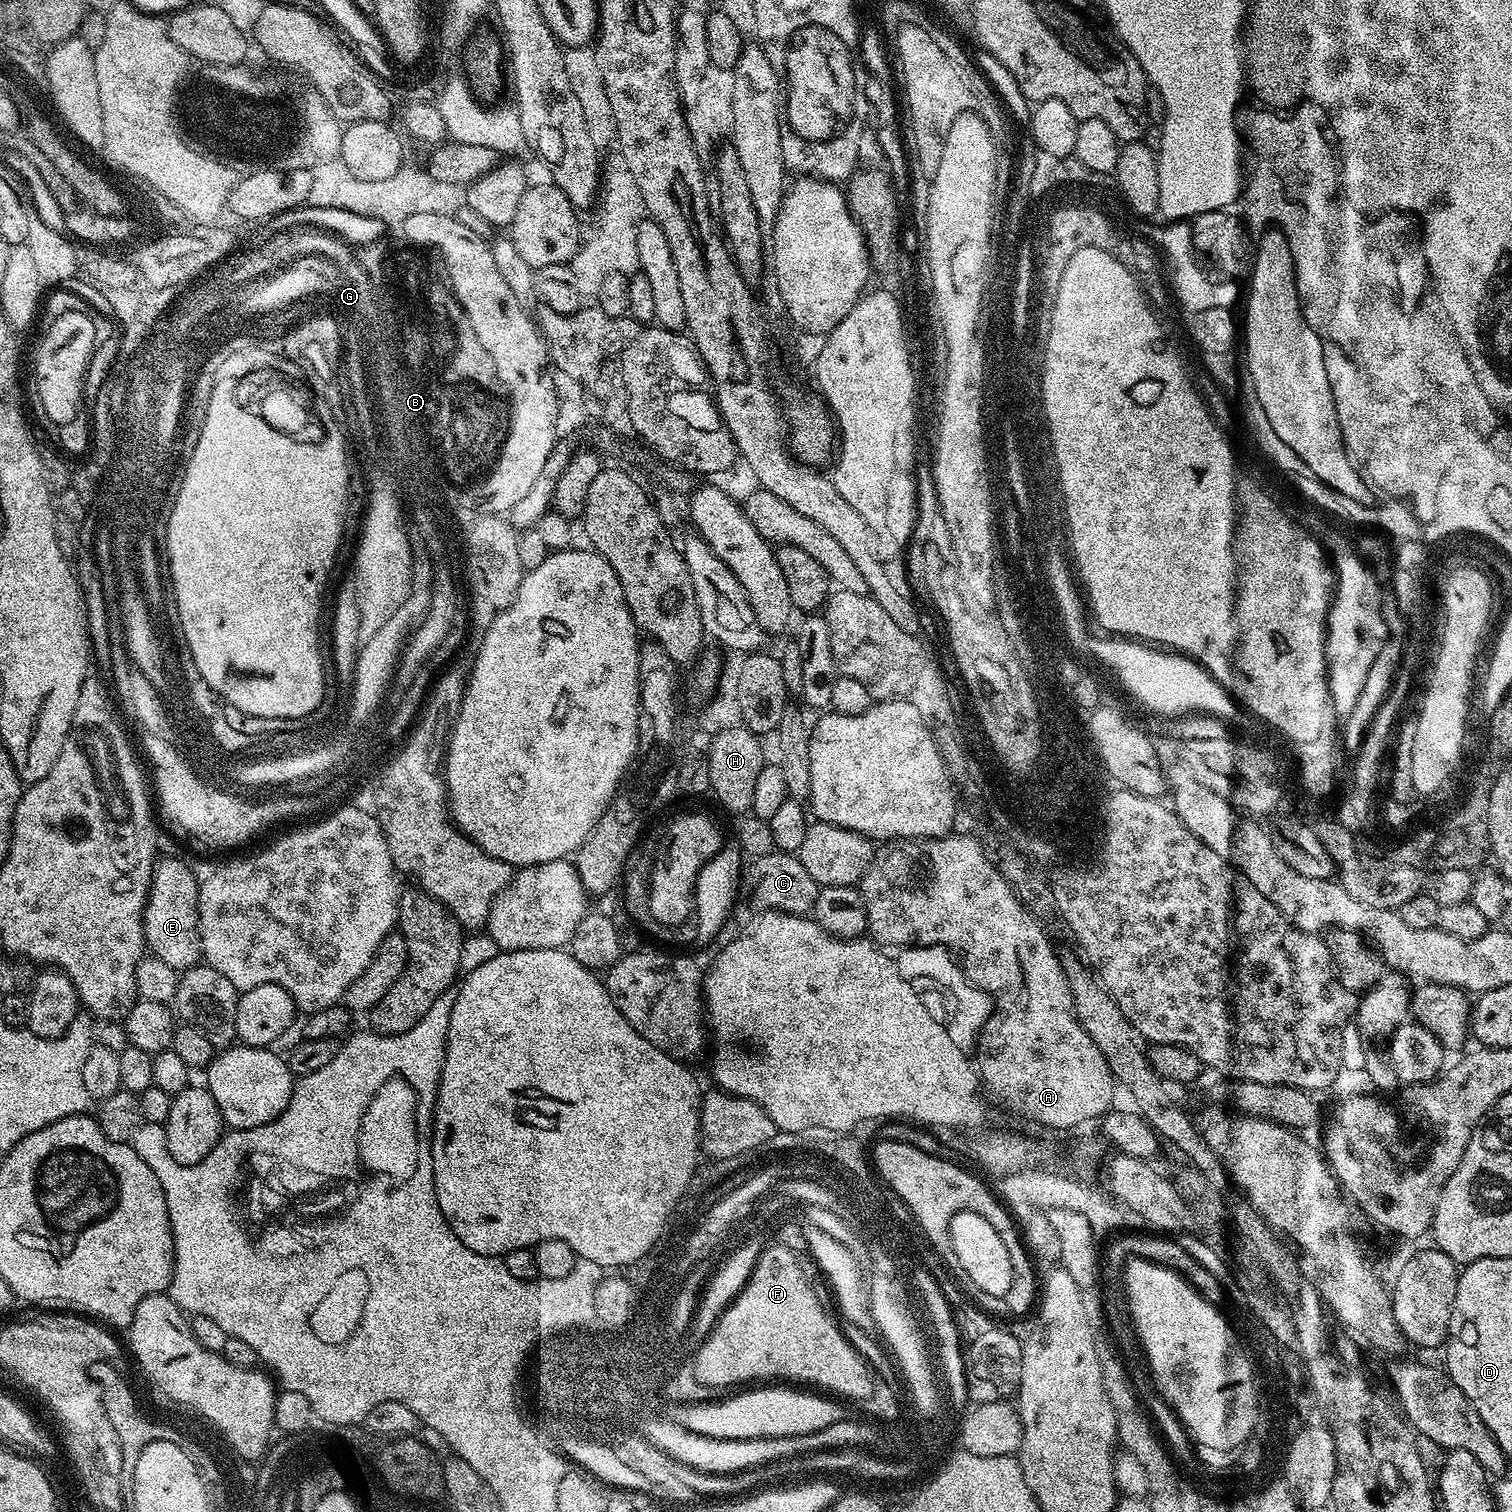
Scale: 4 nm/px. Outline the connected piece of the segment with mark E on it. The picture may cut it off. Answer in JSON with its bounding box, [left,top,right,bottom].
[144,856,201,974]

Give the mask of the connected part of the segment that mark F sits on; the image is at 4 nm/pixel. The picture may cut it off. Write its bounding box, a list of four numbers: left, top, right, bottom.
[694,1242,870,1401]

